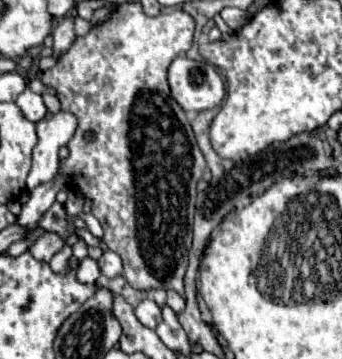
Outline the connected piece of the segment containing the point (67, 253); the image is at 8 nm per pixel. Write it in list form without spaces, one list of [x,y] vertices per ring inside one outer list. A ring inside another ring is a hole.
[[[65,246],[63,250],[61,250],[61,254],[57,254],[49,264],[51,264],[51,270],[53,272],[57,272],[57,274],[69,274],[69,270],[71,270],[71,266],[69,266],[69,258],[71,258],[73,254],[71,254],[71,248],[69,246]]]

